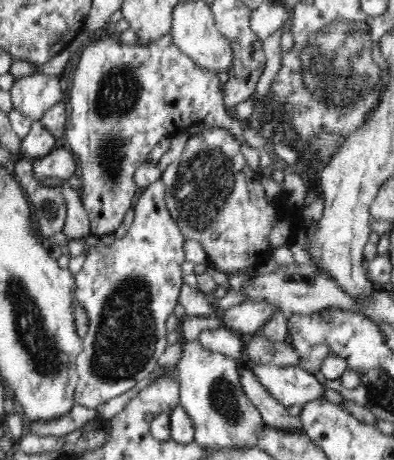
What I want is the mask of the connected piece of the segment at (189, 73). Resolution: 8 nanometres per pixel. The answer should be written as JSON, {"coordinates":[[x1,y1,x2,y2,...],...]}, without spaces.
{"coordinates":[[107,36,86,46,79,55,72,74,70,88,70,116,66,122,66,138,77,167,82,172,81,200,90,219,91,235,100,238,114,233,123,223,124,215,133,208,140,193,134,181,136,169,148,153,164,138,174,138,188,133,192,126,203,124,228,130,240,143,244,139,245,122,236,119,224,104,223,84,218,75,194,63,169,38,164,36,156,44,146,47,132,46,118,41,116,36]]}

